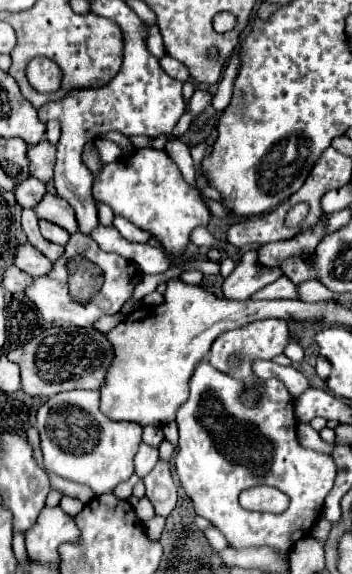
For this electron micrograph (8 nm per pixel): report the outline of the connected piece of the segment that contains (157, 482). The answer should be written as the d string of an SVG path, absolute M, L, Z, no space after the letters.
M157 462L157 466L143 478L147 488L147 498L155 508L155 514L169 516L177 504L177 488L171 478L169 462Z

